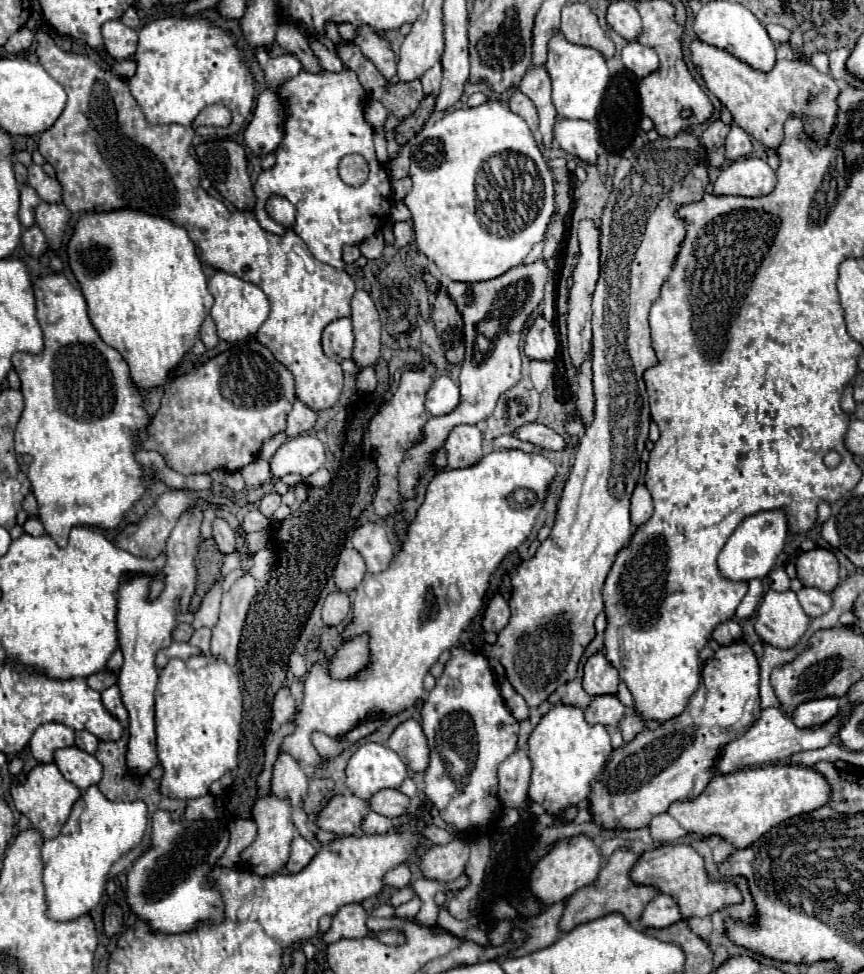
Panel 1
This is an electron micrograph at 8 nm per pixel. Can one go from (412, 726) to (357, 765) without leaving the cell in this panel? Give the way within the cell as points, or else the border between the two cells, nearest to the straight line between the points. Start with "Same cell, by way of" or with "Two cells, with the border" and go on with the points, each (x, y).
Two cells, with the border (385, 745), (400, 756), (411, 774)

